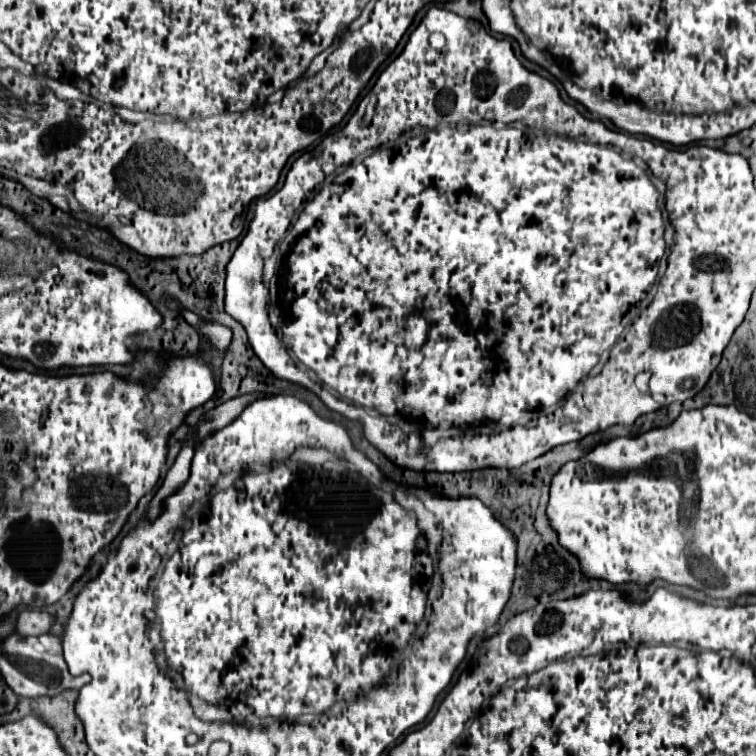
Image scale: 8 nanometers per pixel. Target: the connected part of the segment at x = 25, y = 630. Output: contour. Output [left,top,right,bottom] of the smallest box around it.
[18,610,52,636]

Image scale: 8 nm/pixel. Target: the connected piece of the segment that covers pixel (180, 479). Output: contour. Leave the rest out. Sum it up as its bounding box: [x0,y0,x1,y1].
[150,442,194,510]

